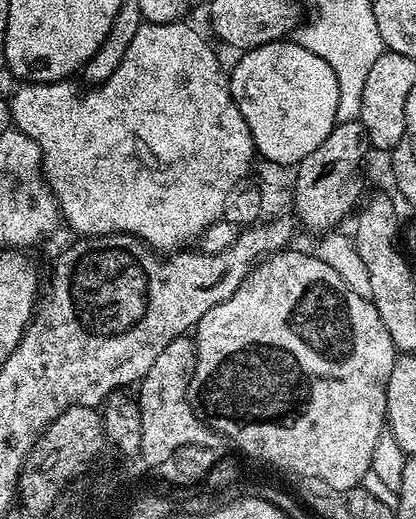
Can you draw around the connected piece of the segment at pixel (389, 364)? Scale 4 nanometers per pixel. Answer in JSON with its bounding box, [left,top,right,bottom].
[189,250,398,490]

